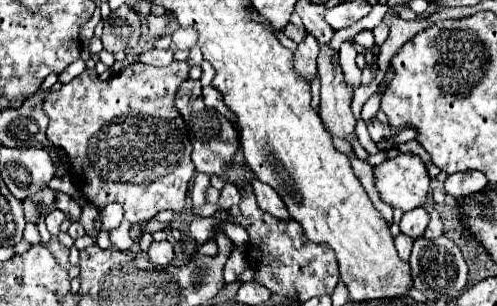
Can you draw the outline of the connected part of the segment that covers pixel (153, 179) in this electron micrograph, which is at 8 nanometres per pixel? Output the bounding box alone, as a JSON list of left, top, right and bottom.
[44,60,196,250]

